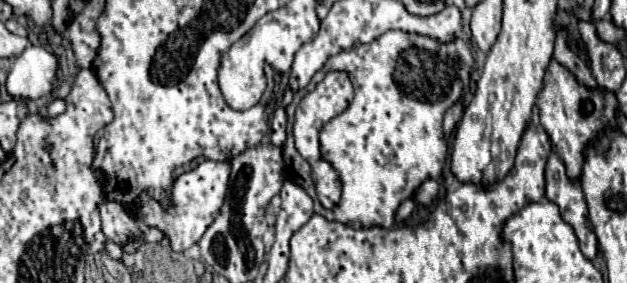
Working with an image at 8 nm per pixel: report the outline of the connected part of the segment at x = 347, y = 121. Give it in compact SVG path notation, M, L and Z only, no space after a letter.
M389 30L369 44L361 44L353 50L343 50L337 56L329 58L325 68L339 68L347 72L355 88L355 98L349 104L347 112L333 118L331 124L327 124L319 136L321 155L325 160L331 161L337 172L341 172L343 182L341 202L335 206L335 210L327 210L321 206L313 184L301 178L301 166L299 166L301 162L295 160L297 156L293 156L295 152L293 148L285 150L283 154L287 160L285 170L289 174L289 180L293 180L295 184L303 184L303 190L315 202L315 212L325 216L327 220L337 220L343 224L363 228L375 224L391 228L395 224L395 210L399 208L399 204L405 198L413 196L413 192L421 186L423 180L427 178L437 180L441 176L449 150L443 134L443 114L451 104L455 104L461 98L465 82L459 72L471 72L473 62L475 62L473 52L463 38L455 38L455 42L441 44L435 42L433 38L423 38L419 34L405 34L401 30Z

